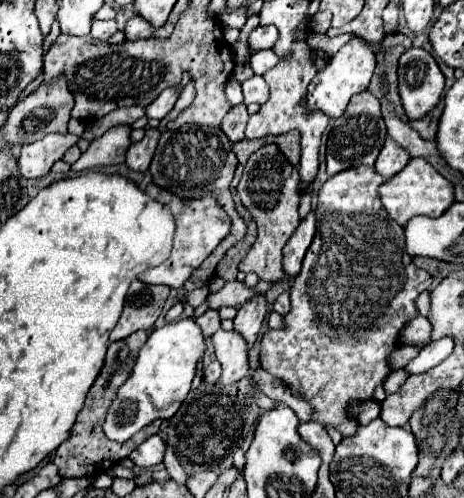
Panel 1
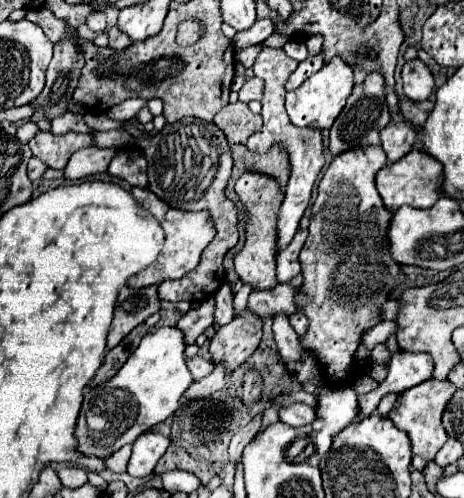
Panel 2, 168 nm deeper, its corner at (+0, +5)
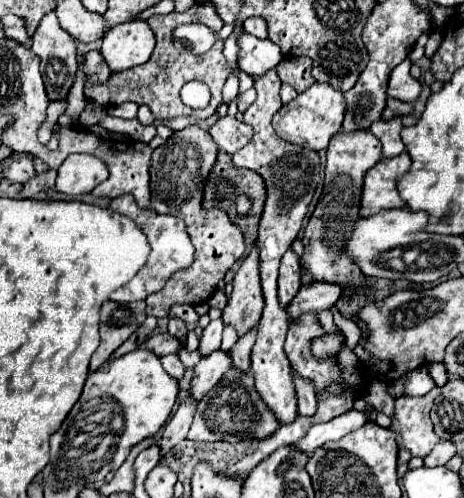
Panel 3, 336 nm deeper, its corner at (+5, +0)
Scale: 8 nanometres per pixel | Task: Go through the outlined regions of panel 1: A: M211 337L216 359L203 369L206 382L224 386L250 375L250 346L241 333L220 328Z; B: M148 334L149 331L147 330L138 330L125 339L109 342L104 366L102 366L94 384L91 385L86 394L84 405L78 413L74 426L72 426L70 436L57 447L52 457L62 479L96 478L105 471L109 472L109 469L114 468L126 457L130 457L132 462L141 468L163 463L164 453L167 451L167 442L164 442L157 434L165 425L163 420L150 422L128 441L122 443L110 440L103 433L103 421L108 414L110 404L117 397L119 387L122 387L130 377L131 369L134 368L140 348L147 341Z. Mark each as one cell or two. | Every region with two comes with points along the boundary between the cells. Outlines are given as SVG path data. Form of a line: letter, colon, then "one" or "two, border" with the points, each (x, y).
A: two, border (216, 357), (221, 367), (221, 374), (217, 383)
B: two, border (156, 434), (148, 436), (129, 456)

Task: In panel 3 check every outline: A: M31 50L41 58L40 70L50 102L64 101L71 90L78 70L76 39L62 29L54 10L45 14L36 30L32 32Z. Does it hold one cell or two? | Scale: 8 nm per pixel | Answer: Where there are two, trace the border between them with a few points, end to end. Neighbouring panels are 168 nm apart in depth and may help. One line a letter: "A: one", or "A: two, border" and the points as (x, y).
A: one

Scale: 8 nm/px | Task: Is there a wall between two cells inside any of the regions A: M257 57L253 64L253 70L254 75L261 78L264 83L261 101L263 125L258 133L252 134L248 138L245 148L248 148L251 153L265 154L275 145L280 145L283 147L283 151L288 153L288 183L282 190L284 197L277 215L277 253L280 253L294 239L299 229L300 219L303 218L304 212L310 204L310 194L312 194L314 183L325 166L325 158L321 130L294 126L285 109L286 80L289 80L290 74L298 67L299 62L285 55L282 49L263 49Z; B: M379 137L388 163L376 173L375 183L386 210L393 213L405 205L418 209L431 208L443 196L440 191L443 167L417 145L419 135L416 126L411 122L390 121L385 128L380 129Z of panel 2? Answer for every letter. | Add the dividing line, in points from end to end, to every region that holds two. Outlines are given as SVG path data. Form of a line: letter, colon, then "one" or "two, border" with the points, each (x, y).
A: one
B: two, border (417, 145), (395, 161), (388, 163)

